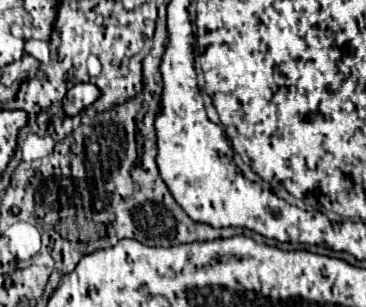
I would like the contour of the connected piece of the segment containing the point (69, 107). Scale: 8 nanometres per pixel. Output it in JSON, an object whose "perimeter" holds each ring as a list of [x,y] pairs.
{"perimeter":[[[77,83],[67,91],[67,95],[63,99],[63,111],[67,117],[75,117],[77,113],[81,113],[89,105],[93,105],[99,97],[101,97],[101,91],[97,85]]]}

